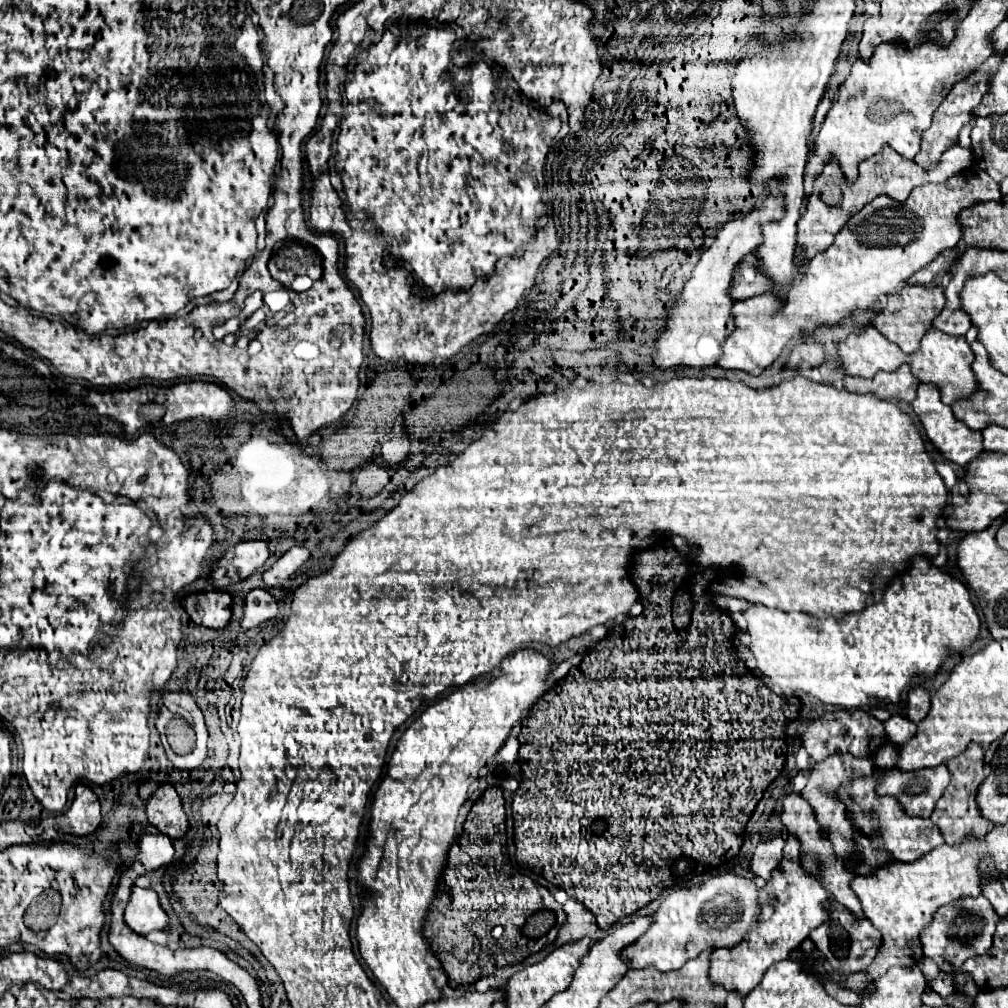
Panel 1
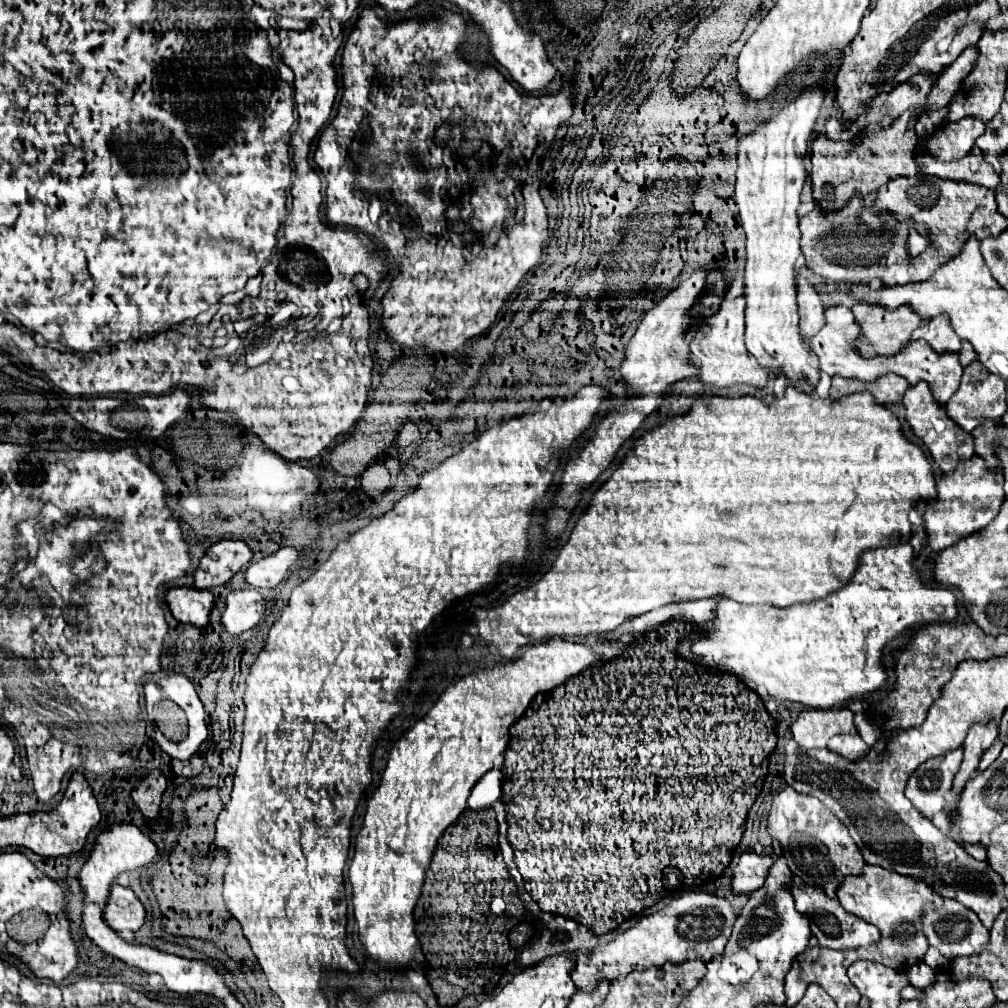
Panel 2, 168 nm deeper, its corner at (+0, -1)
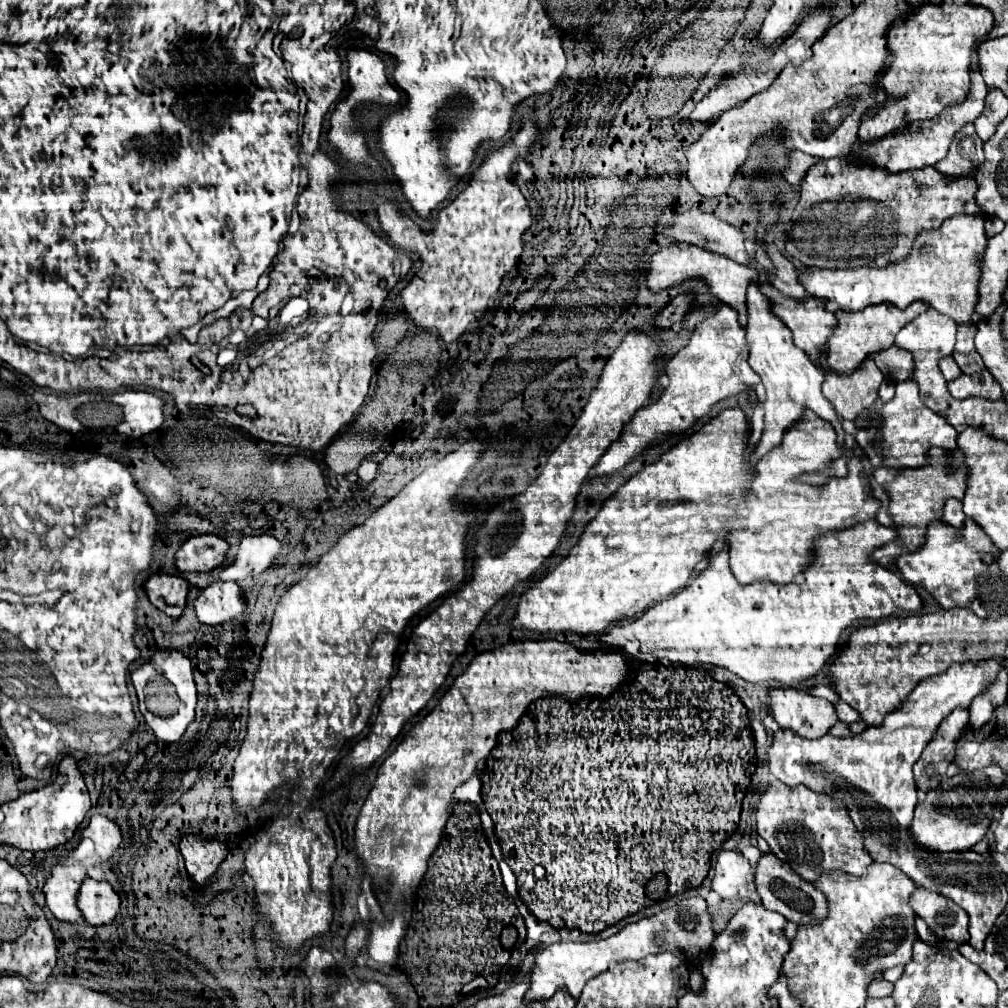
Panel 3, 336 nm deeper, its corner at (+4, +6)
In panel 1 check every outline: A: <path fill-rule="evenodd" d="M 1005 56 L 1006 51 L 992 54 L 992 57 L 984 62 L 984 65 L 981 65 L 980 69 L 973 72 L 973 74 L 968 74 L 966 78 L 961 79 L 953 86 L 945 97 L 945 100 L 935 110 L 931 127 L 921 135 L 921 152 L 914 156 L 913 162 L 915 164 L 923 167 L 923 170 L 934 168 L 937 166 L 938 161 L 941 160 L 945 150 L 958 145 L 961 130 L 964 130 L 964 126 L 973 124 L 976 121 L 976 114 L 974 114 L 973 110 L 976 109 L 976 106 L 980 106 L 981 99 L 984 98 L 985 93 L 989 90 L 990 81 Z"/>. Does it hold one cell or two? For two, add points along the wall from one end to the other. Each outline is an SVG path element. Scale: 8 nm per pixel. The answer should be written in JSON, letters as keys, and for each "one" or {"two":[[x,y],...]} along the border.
{"A":"one"}

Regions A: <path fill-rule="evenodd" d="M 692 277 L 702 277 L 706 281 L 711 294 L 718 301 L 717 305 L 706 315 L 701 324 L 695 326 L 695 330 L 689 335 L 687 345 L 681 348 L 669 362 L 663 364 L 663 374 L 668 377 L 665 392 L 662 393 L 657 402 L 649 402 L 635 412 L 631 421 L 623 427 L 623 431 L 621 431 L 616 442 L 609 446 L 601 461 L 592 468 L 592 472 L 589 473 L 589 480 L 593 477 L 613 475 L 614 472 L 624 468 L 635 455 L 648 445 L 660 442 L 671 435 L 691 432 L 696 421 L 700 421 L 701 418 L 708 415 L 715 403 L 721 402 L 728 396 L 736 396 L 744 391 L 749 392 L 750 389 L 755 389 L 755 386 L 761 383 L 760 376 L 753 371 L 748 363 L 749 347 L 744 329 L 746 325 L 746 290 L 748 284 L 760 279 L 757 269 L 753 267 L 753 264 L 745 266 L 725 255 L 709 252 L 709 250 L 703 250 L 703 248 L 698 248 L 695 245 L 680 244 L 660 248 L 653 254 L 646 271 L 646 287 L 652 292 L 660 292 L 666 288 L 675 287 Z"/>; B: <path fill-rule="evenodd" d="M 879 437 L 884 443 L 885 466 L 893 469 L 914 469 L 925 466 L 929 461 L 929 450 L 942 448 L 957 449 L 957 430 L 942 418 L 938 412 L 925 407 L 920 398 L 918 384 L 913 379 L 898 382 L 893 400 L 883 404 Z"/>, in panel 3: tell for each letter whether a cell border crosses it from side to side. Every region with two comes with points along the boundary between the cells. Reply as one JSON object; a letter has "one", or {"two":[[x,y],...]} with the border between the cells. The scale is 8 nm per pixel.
{"A":{"two":[[718,303],[723,302],[732,307],[736,311],[739,322],[743,327]]},"B":"one"}

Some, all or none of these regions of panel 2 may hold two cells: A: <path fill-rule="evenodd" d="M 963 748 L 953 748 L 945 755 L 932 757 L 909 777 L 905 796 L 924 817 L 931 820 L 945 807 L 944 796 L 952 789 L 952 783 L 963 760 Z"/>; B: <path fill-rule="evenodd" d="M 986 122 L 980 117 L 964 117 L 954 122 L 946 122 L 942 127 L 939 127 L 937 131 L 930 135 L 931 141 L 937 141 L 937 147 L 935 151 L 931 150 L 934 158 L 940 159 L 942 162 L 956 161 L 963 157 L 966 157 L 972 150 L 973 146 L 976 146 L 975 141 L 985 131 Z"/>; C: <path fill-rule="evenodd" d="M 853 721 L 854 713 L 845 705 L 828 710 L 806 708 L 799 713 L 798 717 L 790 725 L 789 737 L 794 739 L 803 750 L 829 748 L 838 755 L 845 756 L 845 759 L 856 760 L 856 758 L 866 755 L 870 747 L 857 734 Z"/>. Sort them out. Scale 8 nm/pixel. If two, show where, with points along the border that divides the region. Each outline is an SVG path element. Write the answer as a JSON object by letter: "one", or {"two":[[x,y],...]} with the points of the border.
{"A":"one","B":"one","C":{"two":[[856,734],[837,733],[827,742],[827,747]]}}

